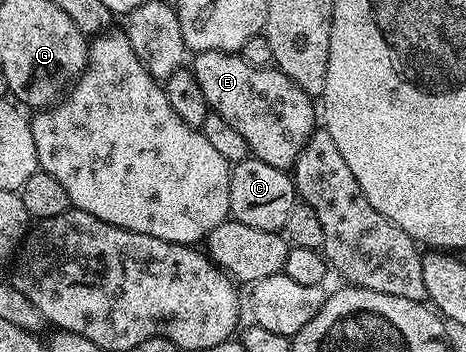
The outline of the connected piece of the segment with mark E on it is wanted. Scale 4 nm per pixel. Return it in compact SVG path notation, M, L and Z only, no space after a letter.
M200 51L193 59L196 85L200 85L200 93L204 93L207 108L224 117L224 121L246 139L250 155L264 161L264 165L276 165L281 171L293 168L316 130L312 96L304 93L304 89L277 66L257 67L241 53Z

